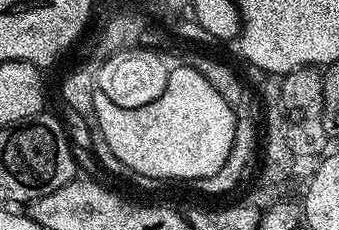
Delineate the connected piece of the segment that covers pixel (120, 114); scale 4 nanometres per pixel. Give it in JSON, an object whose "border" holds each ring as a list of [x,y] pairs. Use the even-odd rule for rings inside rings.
{"border":[[[185,66],[176,71],[168,82],[168,89],[164,92],[159,102],[141,107],[125,107],[123,102],[108,96],[104,89],[96,89],[93,93],[93,113],[95,123],[101,126],[101,131],[110,145],[111,152],[128,166],[131,174],[145,175],[148,179],[189,179],[195,181],[200,178],[210,177],[222,169],[226,157],[232,151],[232,142],[236,136],[236,121],[238,115],[230,109],[230,105],[198,73],[193,67]]]}

